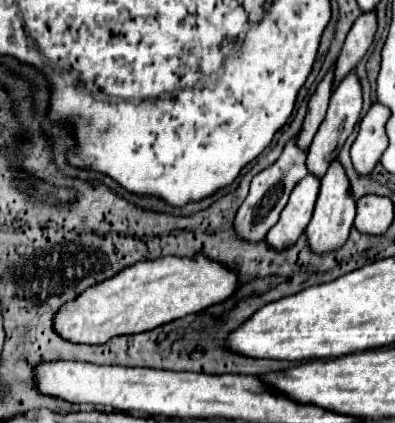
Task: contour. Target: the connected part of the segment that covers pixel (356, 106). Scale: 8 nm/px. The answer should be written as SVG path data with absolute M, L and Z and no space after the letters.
M351 71L343 81L341 85L333 91L331 95L331 101L329 101L329 111L327 111L327 117L325 121L321 123L311 147L309 147L309 153L307 153L307 171L311 175L315 175L317 179L323 179L323 175L327 173L329 165L337 159L345 139L351 135L355 123L359 121L359 113L361 113L361 85L359 85L359 79L355 75L355 71Z

